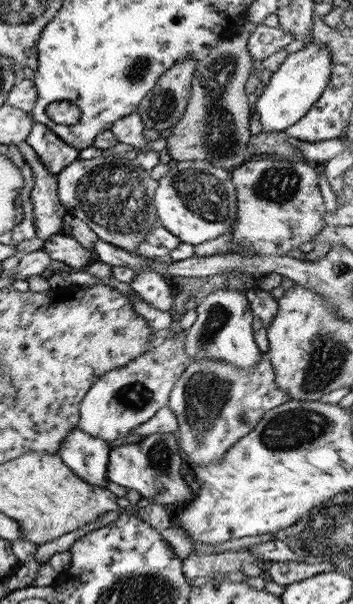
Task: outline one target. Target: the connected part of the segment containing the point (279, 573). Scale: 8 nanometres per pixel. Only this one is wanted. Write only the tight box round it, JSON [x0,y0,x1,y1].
[265,561,335,587]

